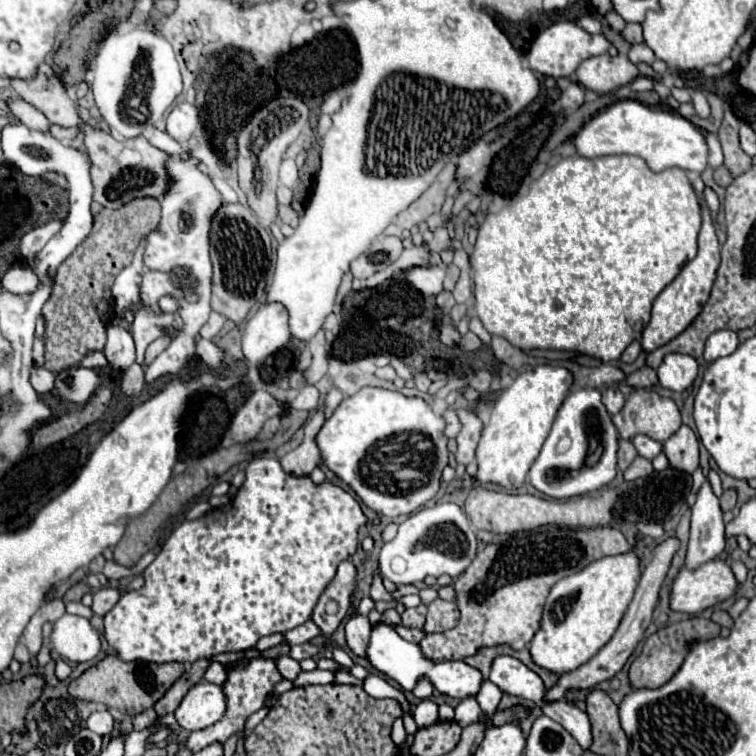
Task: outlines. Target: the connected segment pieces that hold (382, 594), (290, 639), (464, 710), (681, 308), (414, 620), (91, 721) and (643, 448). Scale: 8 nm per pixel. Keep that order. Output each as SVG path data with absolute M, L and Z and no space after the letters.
M378 570L374 572L374 584L372 584L372 590L370 590L370 598L372 598L372 600L390 600L390 594L388 594L386 588L382 586L380 572L378 572Z
M308 620L308 622L304 622L302 626L298 626L298 628L292 628L292 630L288 630L286 634L284 634L284 642L286 644L304 644L304 642L310 642L312 638L316 638L316 636L320 636L322 632L320 632L320 628L312 622L312 620Z
M475 697L464 698L458 706L456 706L456 718L454 718L460 726L470 726L474 722L484 722L484 712L480 710L480 706Z
M688 172L688 178L690 178L690 184L700 200L700 212L702 212L702 230L698 236L698 254L694 260L690 260L682 266L680 274L654 300L652 318L642 332L642 348L646 352L652 352L652 350L664 346L672 338L676 338L682 330L686 330L686 326L690 326L690 322L700 314L702 304L706 304L710 290L712 290L712 284L714 284L714 278L716 278L716 270L720 266L720 244L716 238L712 214L710 214L708 206L704 204L704 182L696 172Z
M420 604L416 608L402 610L402 624L408 628L422 628L426 622L426 606Z
M96 710L88 718L88 728L100 736L110 736L114 732L114 718L108 710Z
M644 434L634 436L634 446L636 446L638 454L644 456L644 458L648 458L648 460L652 460L654 456L658 456L662 452L662 444L656 442L656 440L652 440L652 438L648 438L648 436L644 436Z

